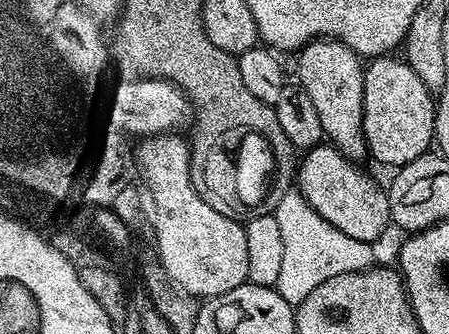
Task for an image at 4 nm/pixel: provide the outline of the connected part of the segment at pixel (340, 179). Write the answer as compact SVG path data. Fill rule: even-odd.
M333 145L311 147L301 156L296 167L296 187L302 196L309 201L316 213L324 217L340 233L348 233L348 237L356 237L356 241L364 241L371 245L391 226L389 194L369 175L361 171L359 164L353 159L344 157Z

